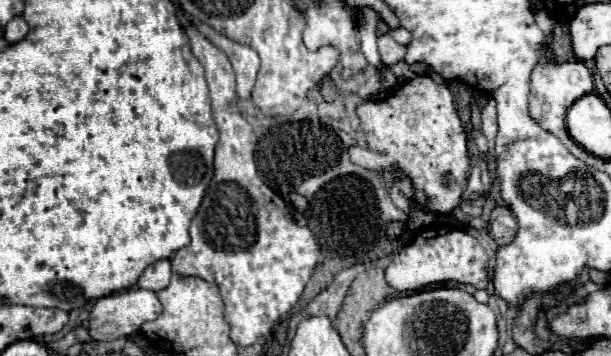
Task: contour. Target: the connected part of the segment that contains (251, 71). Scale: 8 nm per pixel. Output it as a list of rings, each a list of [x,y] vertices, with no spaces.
[[[195,22],[197,28],[219,48],[227,54],[227,58],[233,64],[235,76],[237,76],[237,94],[245,100],[251,96],[251,90],[255,86],[255,78],[259,72],[259,56],[255,50],[251,50],[249,46],[243,46],[235,40],[229,40],[225,34],[213,30],[207,24],[199,24]]]

